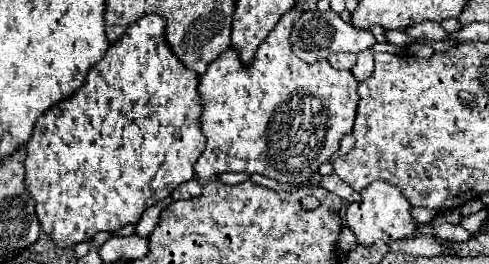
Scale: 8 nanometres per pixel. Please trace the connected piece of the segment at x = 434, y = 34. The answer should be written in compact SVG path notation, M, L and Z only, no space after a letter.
M420 22L412 24L404 30L410 38L426 38L426 40L446 40L448 32L438 22Z

